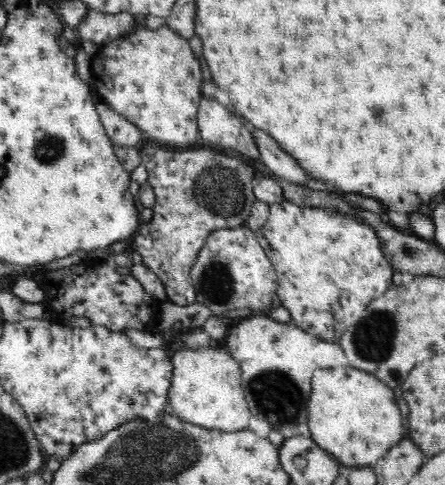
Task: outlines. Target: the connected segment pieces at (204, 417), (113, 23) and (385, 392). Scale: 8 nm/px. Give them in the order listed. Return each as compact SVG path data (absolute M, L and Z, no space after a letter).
M214 345L198 349L184 347L175 351L170 359L173 376L168 390L168 402L169 409L177 418L222 432L238 432L248 428L252 413L244 398L240 365L231 353Z
M92 9L76 26L78 40L90 40L98 46L118 37L126 36L133 30L134 17L128 12L106 14Z
M337 366L315 375L306 409L311 437L342 466L368 467L406 438L406 428L394 392L376 376L359 368Z

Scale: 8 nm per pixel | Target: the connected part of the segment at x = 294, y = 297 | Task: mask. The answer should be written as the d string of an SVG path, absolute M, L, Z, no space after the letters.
M288 200L280 202L280 204L271 204L269 205L269 209L270 214L268 215L266 224L261 226L259 230L254 231L254 235L265 250L267 257L273 264L276 277L278 277L276 304L287 308L288 312L291 314L292 324L296 325L298 328L323 341L338 342L346 328L350 327L352 324L356 324L362 316L366 316L366 306L368 306L372 300L376 300L376 298L380 298L383 294L386 294L393 284L392 273L394 270L388 262L388 259L384 256L384 251L382 251L382 245L380 245L377 231L366 224L366 222L362 221L360 217L354 217L354 215L350 215L350 213L342 215L342 213L336 213L336 211L324 208L301 207Z

